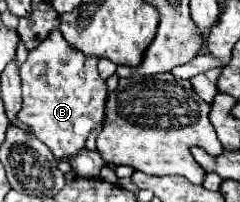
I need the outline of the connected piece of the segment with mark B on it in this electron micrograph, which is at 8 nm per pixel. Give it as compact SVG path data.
M56 30L50 34L38 50L28 54L28 60L20 68L24 104L18 114L18 122L28 124L36 138L40 138L58 160L70 158L84 148L90 132L102 124L106 106L106 82L96 70L94 58L82 58L78 50L70 50L66 40Z

